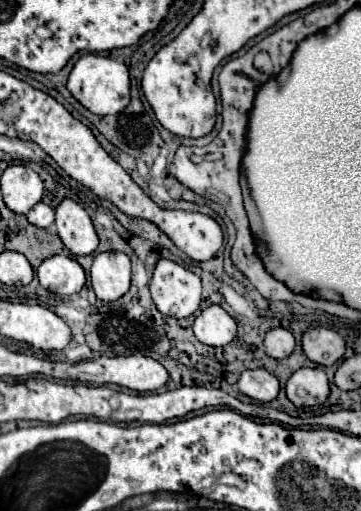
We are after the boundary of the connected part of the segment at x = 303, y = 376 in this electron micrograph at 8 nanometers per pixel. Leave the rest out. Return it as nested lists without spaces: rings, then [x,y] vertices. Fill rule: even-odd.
[[[299,368],[297,372],[291,374],[285,388],[287,388],[287,398],[299,408],[323,404],[329,398],[329,380],[321,368]],[[297,388],[305,388],[307,398],[301,398],[297,394]]]

